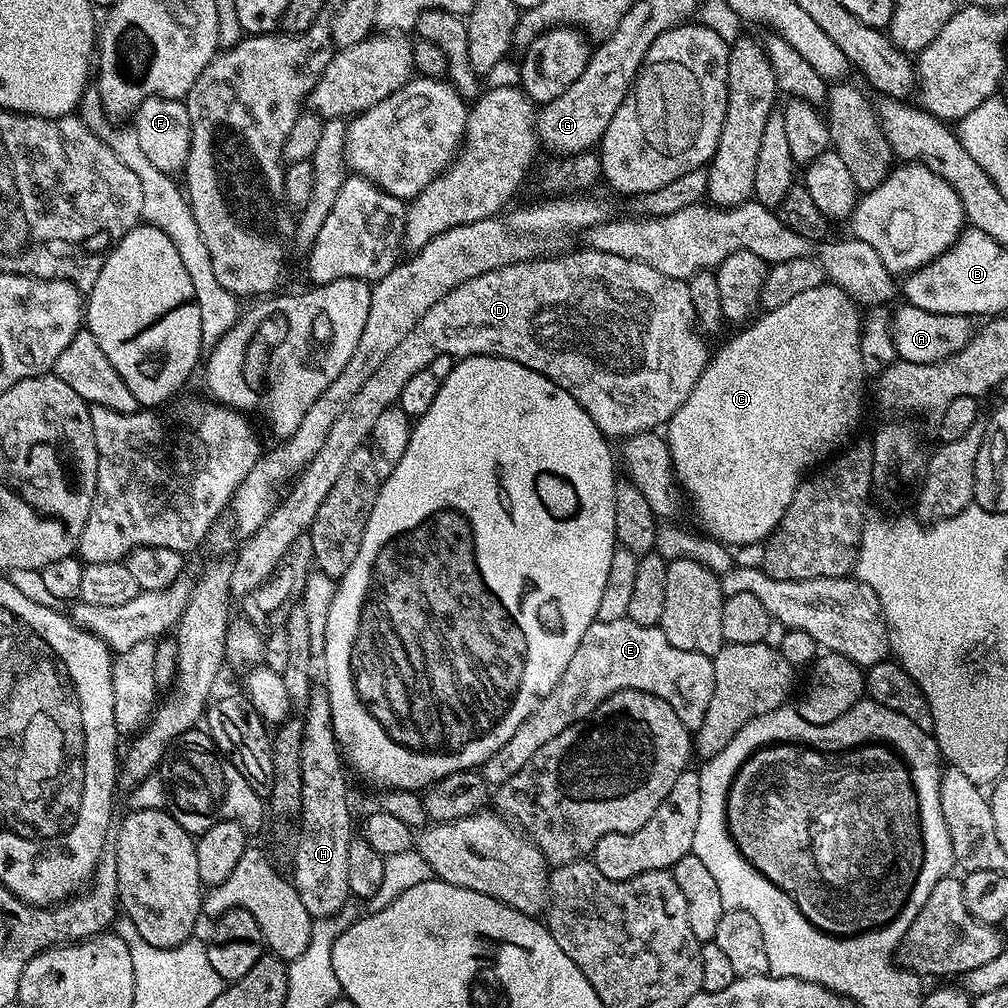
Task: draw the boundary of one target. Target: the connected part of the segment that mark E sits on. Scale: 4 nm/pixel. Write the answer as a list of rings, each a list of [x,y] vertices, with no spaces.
[[[627,618],[618,622],[602,622],[597,620],[582,634],[582,642],[578,642],[578,650],[574,650],[574,658],[566,665],[566,670],[562,670],[562,678],[550,690],[550,694],[541,696],[538,706],[514,730],[510,742],[502,746],[498,752],[495,752],[482,765],[482,777],[488,786],[499,786],[518,772],[530,758],[550,738],[558,738],[562,730],[566,730],[574,722],[586,720],[591,717],[595,708],[597,708],[607,696],[613,696],[616,692],[622,690],[638,690],[651,696],[662,698],[682,718],[682,722],[689,730],[695,730],[702,726],[702,718],[706,718],[706,709],[710,707],[710,698],[714,695],[714,666],[712,657],[694,654],[690,650],[678,650],[678,646],[670,646],[666,642],[666,634],[662,634],[659,626],[651,628],[650,626],[638,626],[638,622]]]

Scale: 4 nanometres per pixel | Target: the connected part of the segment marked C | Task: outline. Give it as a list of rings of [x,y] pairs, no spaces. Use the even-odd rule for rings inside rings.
[[[825,282],[819,284],[814,290],[806,290],[803,294],[797,294],[783,306],[767,309],[763,314],[757,315],[751,323],[741,327],[744,329],[733,340],[728,340],[721,346],[717,356],[715,353],[709,359],[694,390],[690,390],[686,402],[678,406],[678,410],[670,417],[666,425],[666,439],[668,450],[672,455],[672,470],[675,479],[683,491],[684,488],[688,491],[688,496],[692,499],[693,506],[696,507],[696,516],[700,519],[701,526],[705,528],[701,529],[707,535],[729,546],[756,544],[759,540],[760,543],[767,541],[786,514],[796,493],[796,488],[799,487],[805,473],[815,469],[821,462],[827,461],[841,447],[839,444],[859,426],[860,411],[864,408],[864,379],[866,379],[860,349],[862,312],[859,310],[861,311],[857,301],[845,294],[838,285]]]

